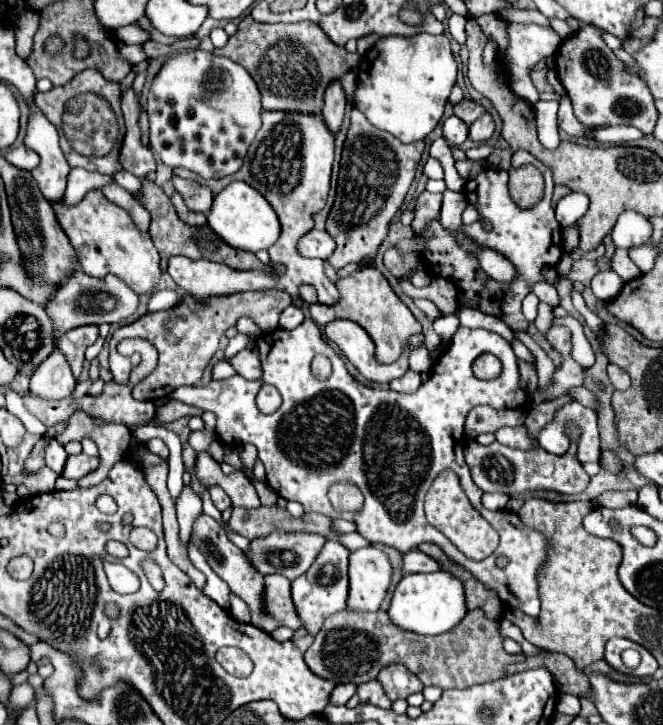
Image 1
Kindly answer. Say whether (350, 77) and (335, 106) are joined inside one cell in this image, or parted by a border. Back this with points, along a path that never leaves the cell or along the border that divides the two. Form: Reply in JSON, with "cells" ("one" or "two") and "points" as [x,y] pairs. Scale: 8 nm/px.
{"cells":"two","points":[[340,80],[347,101]]}

